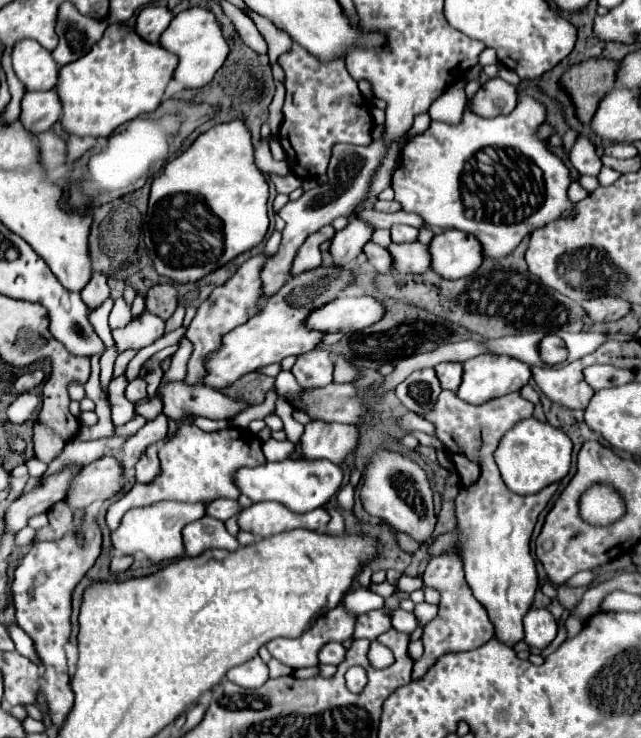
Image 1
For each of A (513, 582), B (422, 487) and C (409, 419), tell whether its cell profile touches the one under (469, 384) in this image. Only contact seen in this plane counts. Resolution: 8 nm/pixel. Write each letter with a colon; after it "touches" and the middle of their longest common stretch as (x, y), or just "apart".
A: touches (486, 400)
B: apart
C: apart

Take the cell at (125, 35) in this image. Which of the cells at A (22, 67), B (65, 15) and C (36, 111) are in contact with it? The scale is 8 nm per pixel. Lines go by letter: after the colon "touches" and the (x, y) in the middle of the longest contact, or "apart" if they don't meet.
A: touches (57, 77)
B: touches (88, 50)
C: touches (60, 103)

